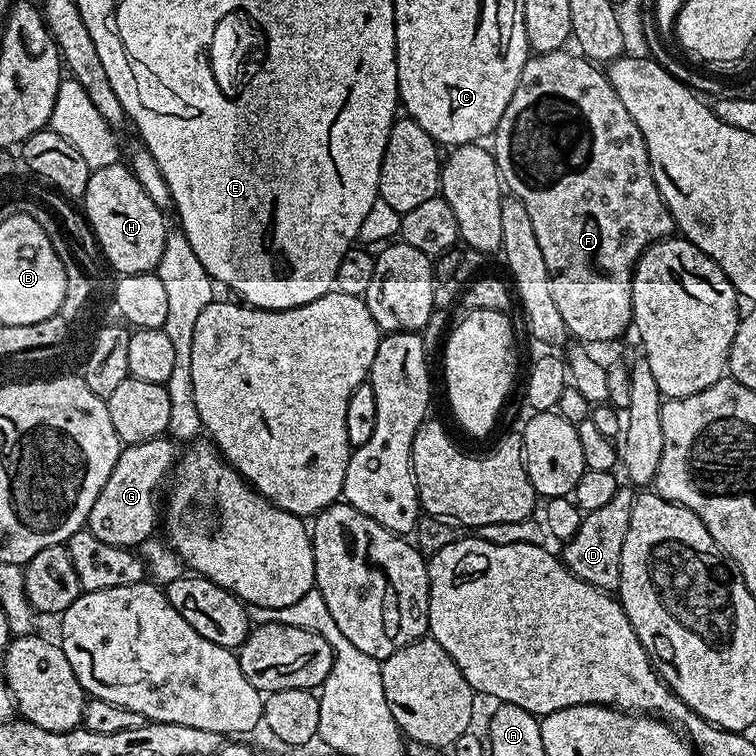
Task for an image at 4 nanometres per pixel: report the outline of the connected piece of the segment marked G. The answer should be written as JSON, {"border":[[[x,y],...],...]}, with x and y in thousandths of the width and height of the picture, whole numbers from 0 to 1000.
{"border":[[[208,579],[187,587],[171,587],[160,597],[151,622],[146,622],[146,632],[140,632],[140,643],[135,643],[130,659],[124,659],[124,669],[119,669],[114,698],[124,706],[124,712],[143,717],[146,722],[173,726],[200,712],[214,683],[214,667],[206,663],[206,655],[217,640],[217,628],[229,623],[235,608],[235,593],[231,590],[226,581]]]}

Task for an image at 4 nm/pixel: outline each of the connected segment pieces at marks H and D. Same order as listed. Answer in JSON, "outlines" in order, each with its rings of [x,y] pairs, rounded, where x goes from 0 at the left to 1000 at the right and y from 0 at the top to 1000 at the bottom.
{"outlines":[[[[139,214],[132,222],[118,226],[110,270],[116,296],[153,362],[171,365],[206,358],[225,298],[217,292],[214,276],[198,267],[198,257],[188,251],[173,222],[159,214]]],[[[823,643],[792,675],[771,679],[771,688],[763,704],[745,716],[743,739],[746,747],[770,770],[787,778],[796,778],[810,786],[820,775],[820,734],[823,717],[828,717],[828,701],[833,697],[833,675],[839,651],[835,644]]]]}

